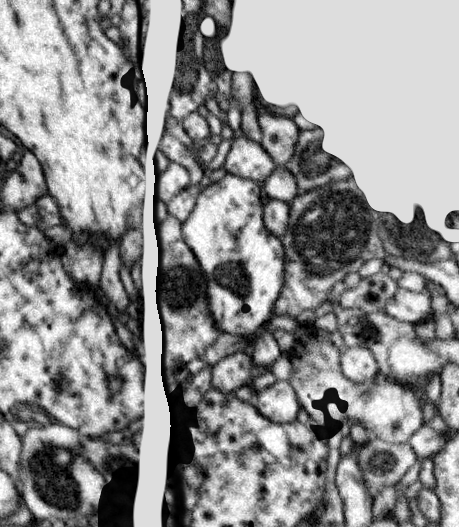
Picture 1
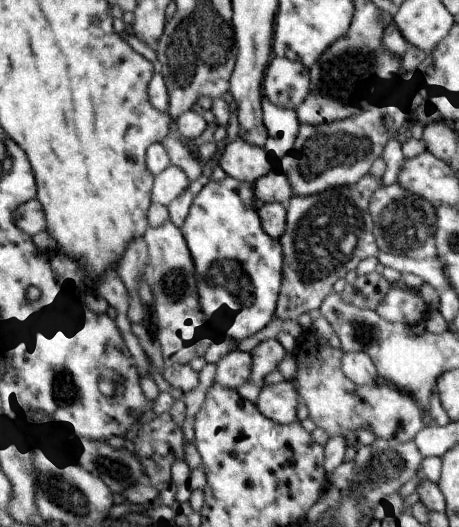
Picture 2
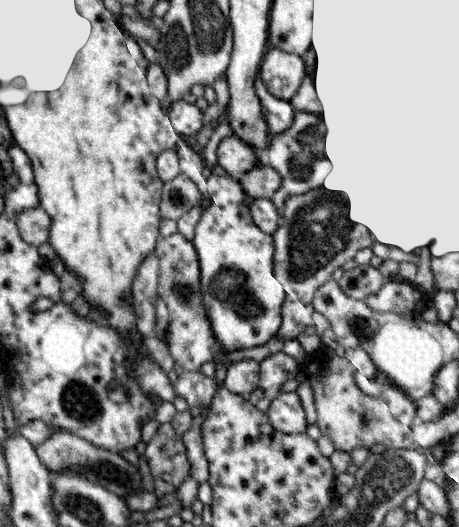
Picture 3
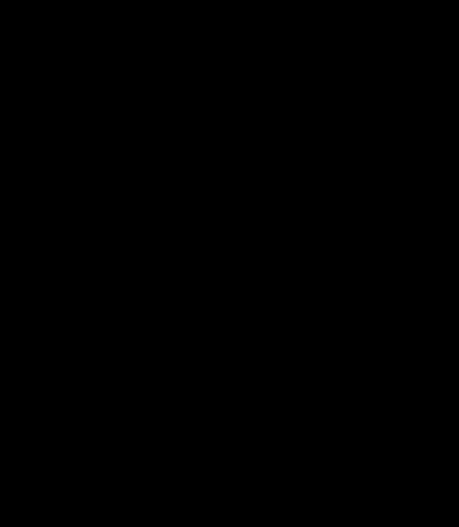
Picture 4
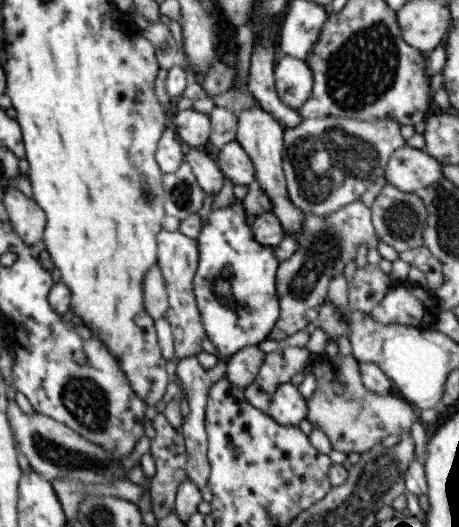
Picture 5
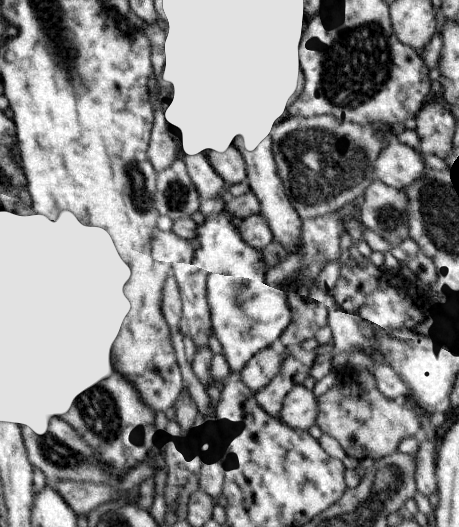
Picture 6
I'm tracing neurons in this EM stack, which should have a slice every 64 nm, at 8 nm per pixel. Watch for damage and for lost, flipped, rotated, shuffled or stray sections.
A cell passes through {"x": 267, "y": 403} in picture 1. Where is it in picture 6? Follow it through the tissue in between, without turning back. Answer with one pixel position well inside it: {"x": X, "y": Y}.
{"x": 298, "y": 412}

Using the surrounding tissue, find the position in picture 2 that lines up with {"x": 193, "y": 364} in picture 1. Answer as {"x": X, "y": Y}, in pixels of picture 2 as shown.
{"x": 193, "y": 363}

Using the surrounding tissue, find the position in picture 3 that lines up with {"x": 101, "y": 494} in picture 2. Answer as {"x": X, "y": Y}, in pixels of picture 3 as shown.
{"x": 108, "y": 502}

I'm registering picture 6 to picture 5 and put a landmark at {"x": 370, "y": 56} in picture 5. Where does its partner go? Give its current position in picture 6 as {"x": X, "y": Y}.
{"x": 360, "y": 53}

